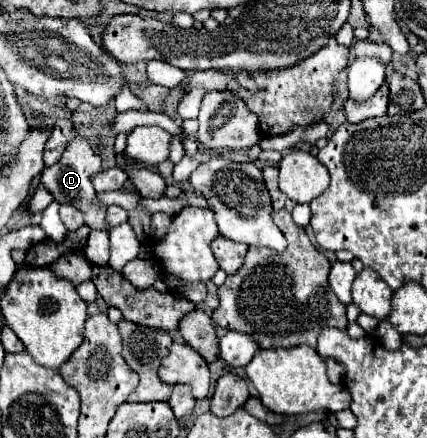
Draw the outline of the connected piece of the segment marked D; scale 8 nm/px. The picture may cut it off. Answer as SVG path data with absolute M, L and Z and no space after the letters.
M76 136L64 150L62 160L56 162L50 168L44 168L42 172L42 184L48 188L54 196L56 202L66 202L72 204L74 208L80 208L84 212L84 224L90 226L92 230L106 230L110 232L110 226L106 222L106 210L98 206L96 202L96 190L92 188L92 174L100 172L100 156L94 154L90 144L86 142L84 136Z

